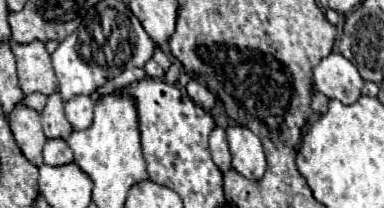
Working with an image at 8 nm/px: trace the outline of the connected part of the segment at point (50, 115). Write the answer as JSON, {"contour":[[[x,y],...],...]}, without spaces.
{"contour":[[[58,91],[48,97],[48,103],[42,111],[42,125],[48,139],[68,139],[72,133],[72,125],[64,117],[64,103]]]}

